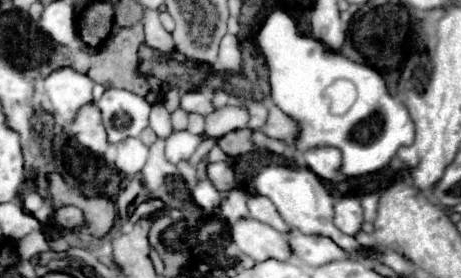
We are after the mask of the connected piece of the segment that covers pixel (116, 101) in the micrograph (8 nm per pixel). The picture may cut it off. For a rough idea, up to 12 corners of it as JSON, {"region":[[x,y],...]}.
{"region":[[107,89],[97,105],[109,144],[141,141],[144,102],[125,89]]}

